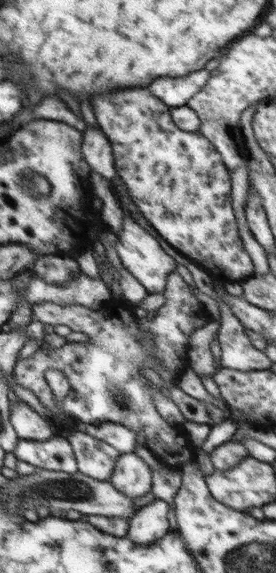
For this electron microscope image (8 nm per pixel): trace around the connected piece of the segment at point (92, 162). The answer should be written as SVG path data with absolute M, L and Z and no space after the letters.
M87 129L83 133L81 153L84 160L89 164L90 171L99 173L101 177L114 181L117 176L114 164L112 143L103 131Z

